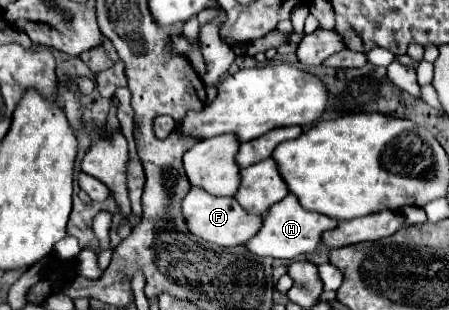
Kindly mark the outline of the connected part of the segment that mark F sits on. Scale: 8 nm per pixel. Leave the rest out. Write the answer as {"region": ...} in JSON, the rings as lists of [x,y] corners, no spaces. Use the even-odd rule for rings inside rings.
{"region":[[[192,187],[190,193],[182,199],[182,215],[186,221],[186,227],[190,233],[196,237],[202,237],[204,241],[222,245],[222,247],[232,247],[232,245],[242,245],[248,241],[262,225],[260,215],[248,215],[236,201],[234,197],[214,197],[206,193],[204,189]]]}

